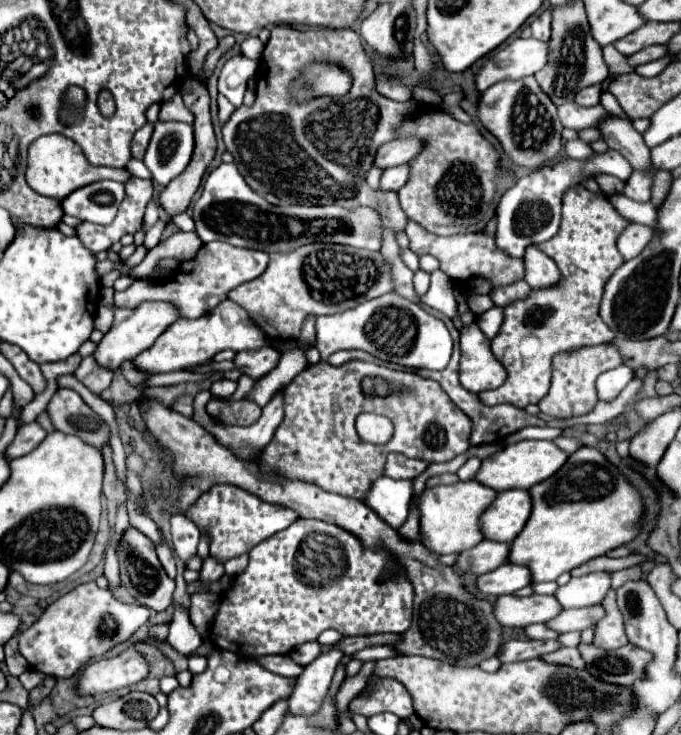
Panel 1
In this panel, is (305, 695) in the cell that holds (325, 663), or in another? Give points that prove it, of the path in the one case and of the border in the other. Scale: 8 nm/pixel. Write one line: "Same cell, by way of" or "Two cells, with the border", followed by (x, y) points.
Same cell, by way of (306, 691)

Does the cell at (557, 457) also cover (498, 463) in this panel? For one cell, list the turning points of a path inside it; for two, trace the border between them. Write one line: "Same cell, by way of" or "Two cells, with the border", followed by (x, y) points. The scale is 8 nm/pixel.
Same cell, by way of (499, 468)

